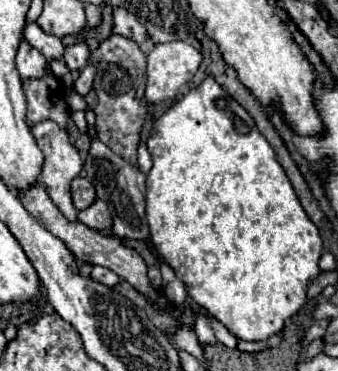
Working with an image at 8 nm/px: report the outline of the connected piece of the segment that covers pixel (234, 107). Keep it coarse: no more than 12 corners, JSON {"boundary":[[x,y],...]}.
{"boundary":[[212,76],[154,122],[150,236],[240,340],[322,238]]}

